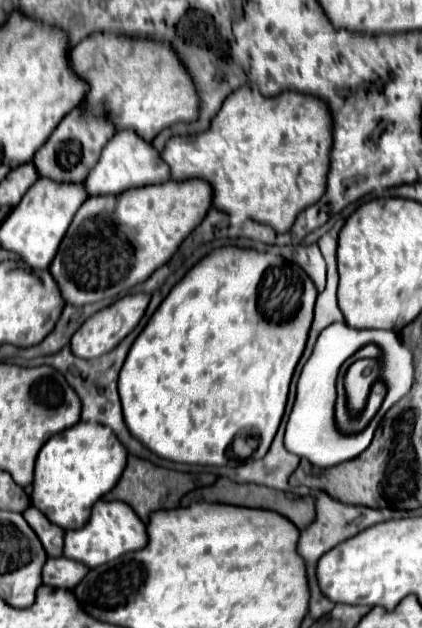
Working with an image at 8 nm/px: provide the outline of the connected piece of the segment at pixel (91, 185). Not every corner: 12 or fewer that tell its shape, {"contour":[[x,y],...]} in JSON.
{"contour":[[116,133],[84,181],[88,195],[170,179],[152,143]]}

